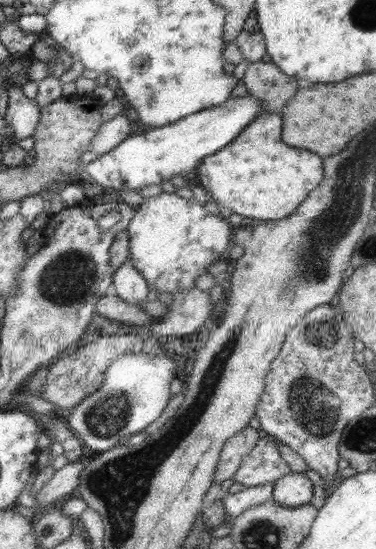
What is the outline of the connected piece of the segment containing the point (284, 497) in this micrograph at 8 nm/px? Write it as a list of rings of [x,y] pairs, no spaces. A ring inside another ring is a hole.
[[[290,472],[273,483],[271,499],[283,508],[298,508],[313,498],[313,483],[304,473]]]

